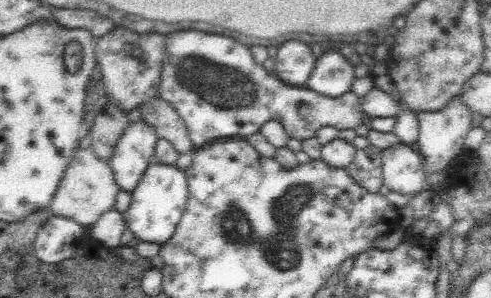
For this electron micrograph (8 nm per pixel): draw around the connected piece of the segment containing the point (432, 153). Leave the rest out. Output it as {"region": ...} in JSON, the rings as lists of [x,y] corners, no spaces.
{"region":[[[456,95],[438,111],[417,112],[419,119],[419,136],[415,143],[416,148],[423,155],[424,166],[428,175],[431,173],[445,174],[452,159],[464,153],[464,139],[472,129],[471,111]]]}

